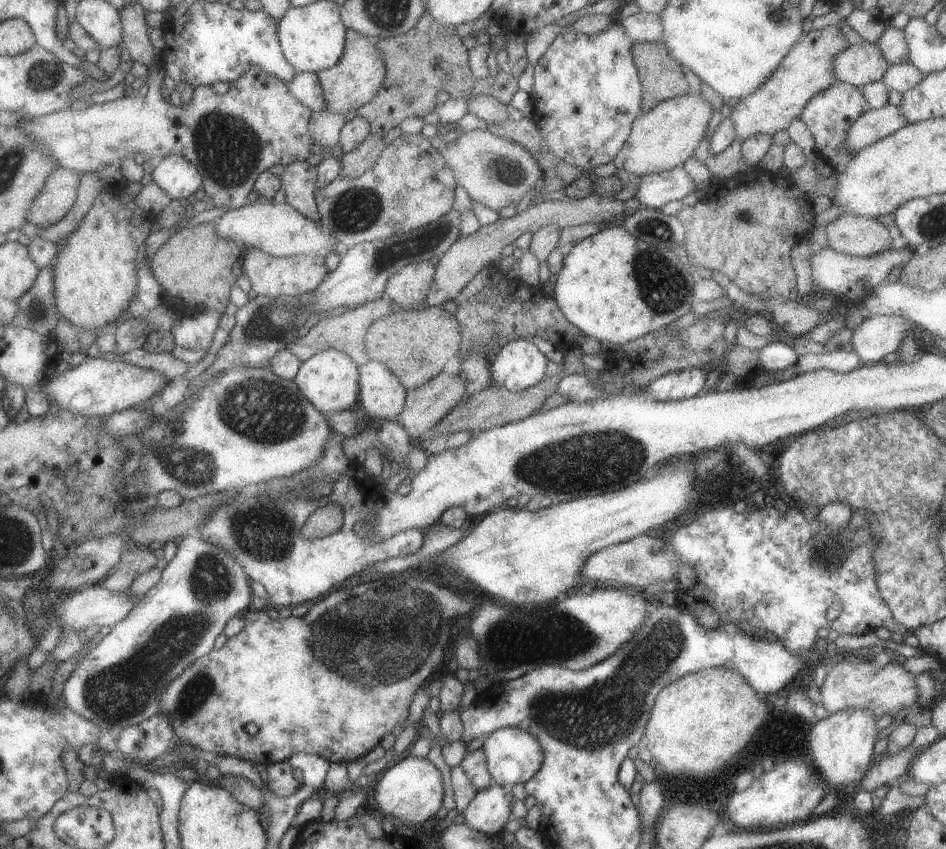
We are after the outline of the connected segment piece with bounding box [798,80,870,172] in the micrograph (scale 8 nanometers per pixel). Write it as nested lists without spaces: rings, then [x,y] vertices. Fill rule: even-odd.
[[[834,80],[829,88],[813,95],[799,115],[799,120],[805,124],[813,135],[816,151],[822,161],[829,164],[835,172],[846,167],[855,152],[846,149],[846,134],[849,127],[861,114],[870,109],[869,103],[862,97],[860,88]]]

